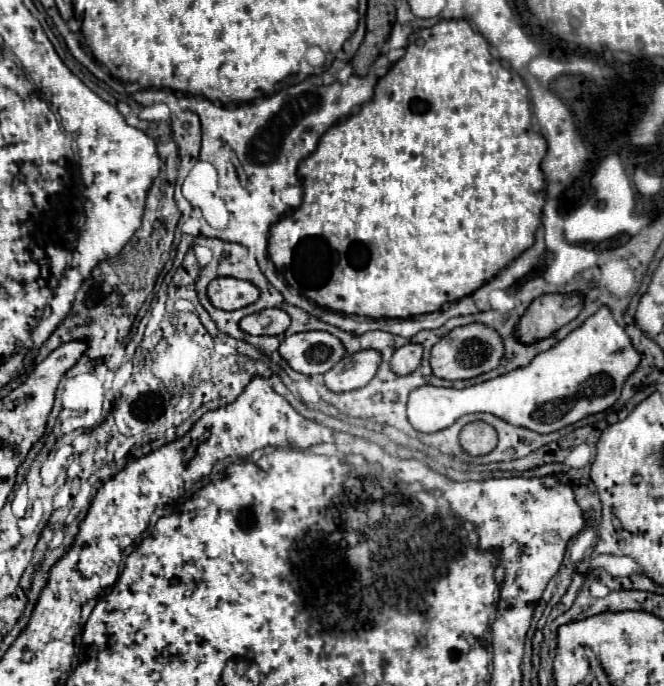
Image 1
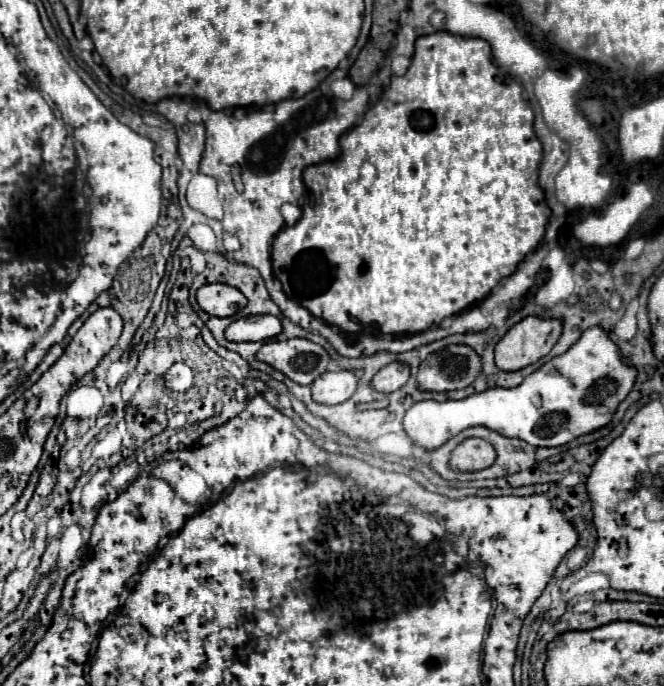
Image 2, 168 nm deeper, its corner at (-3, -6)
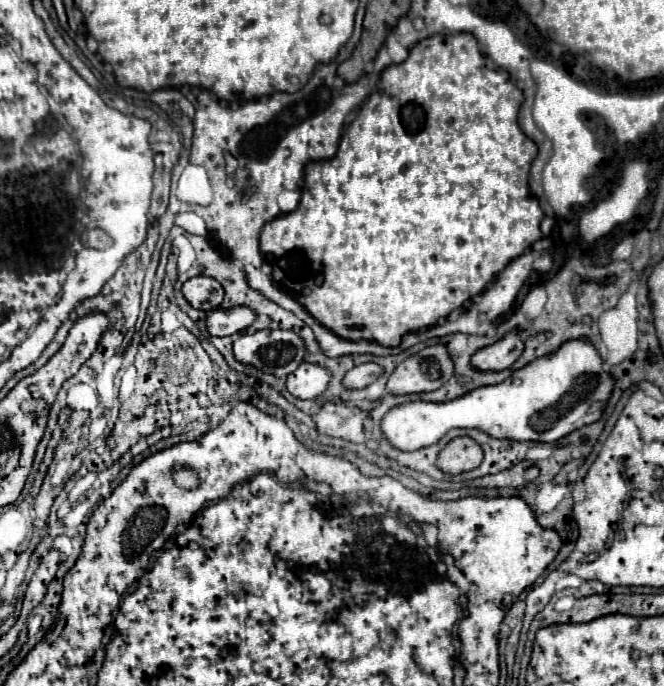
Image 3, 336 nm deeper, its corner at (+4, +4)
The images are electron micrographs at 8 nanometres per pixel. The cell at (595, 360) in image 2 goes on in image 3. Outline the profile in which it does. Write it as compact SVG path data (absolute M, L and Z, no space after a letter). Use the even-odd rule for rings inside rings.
M587 339L563 343L555 353L515 371L509 379L491 387L477 387L471 393L447 403L405 403L393 407L381 419L383 437L401 451L415 451L435 445L455 427L481 429L497 439L553 443L583 425L599 421L615 381L603 371L597 349Z

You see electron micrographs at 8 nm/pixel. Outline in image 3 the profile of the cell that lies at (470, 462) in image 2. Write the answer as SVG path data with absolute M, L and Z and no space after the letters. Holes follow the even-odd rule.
M457 437L449 441L437 457L437 467L443 473L459 475L479 467L483 461L483 449L471 437Z

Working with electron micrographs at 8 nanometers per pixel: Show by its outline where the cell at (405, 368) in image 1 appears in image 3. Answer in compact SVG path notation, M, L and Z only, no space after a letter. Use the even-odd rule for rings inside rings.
M377 363L357 365L349 373L345 373L345 387L347 389L363 389L363 387L371 385L381 373L383 373L383 369Z

